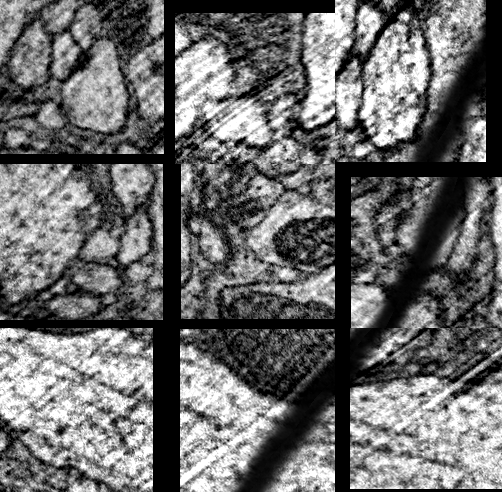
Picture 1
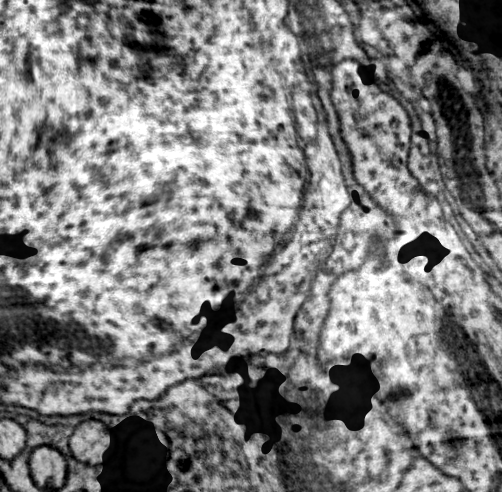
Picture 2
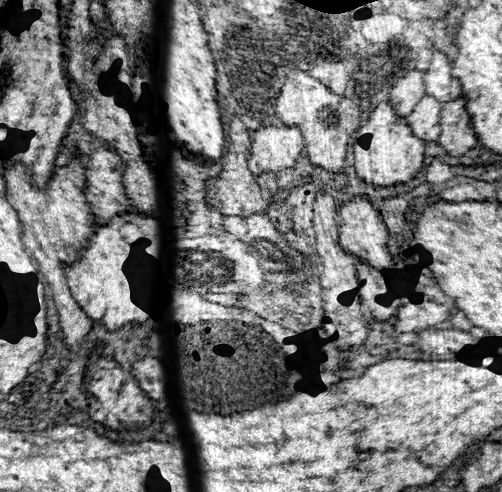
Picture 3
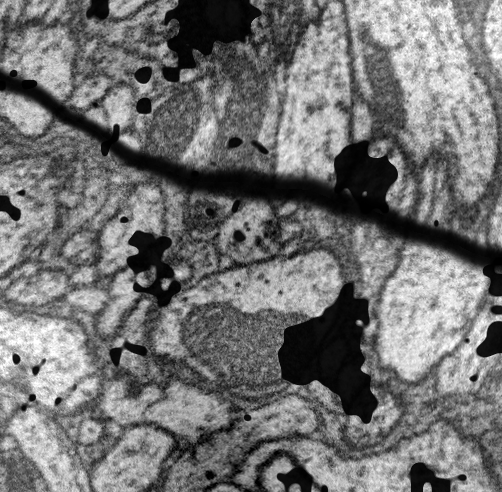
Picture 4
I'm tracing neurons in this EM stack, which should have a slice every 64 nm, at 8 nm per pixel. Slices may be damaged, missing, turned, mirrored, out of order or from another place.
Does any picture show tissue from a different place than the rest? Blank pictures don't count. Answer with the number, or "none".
2

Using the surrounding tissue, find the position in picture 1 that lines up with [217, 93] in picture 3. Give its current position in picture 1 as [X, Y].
[300, 81]

